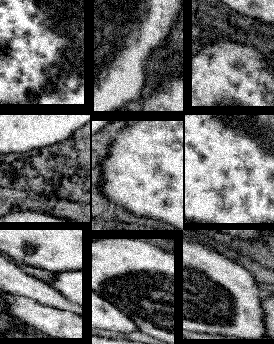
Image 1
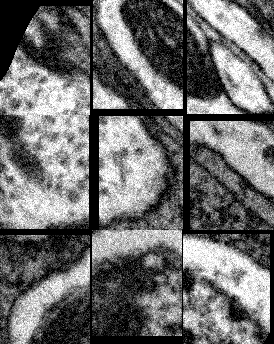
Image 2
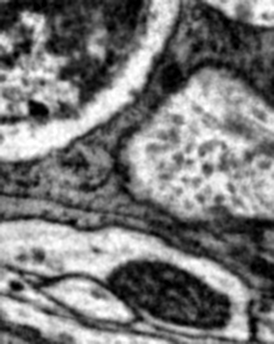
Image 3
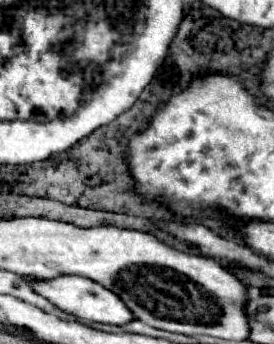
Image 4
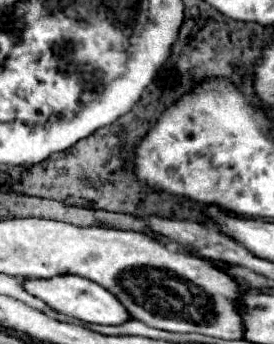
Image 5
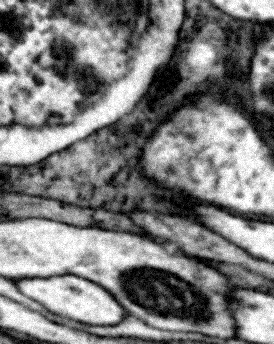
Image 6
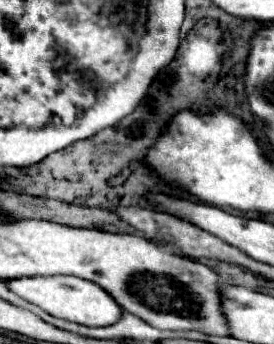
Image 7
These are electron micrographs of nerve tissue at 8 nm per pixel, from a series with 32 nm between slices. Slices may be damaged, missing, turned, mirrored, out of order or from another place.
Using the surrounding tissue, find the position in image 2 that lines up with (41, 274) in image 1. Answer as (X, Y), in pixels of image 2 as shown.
(273, 126)

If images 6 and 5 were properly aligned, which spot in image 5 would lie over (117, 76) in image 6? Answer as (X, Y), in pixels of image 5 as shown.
(117, 76)

